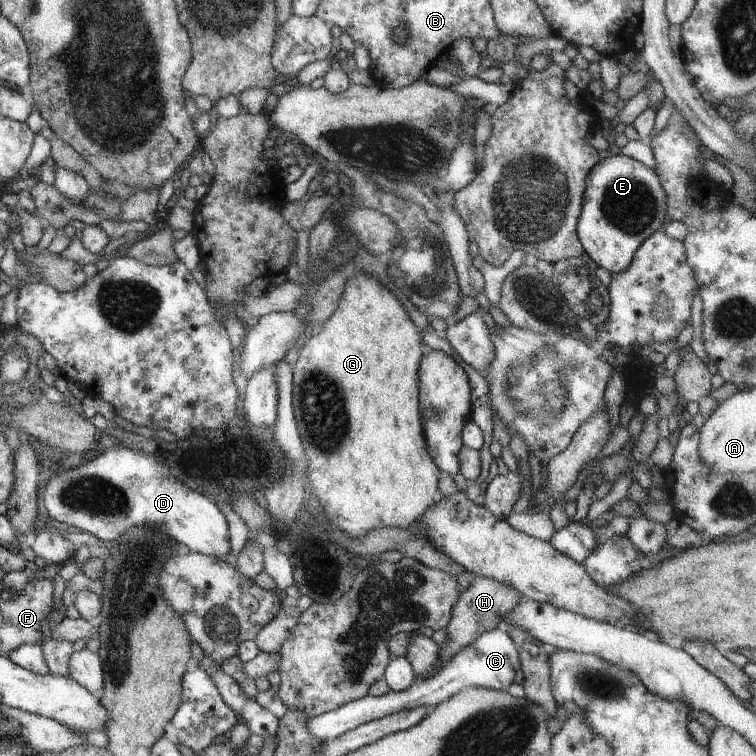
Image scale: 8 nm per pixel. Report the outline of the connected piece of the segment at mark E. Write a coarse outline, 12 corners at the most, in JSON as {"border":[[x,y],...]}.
{"border":[[653,168],[588,173],[576,236],[593,267],[629,267],[666,215]]}

